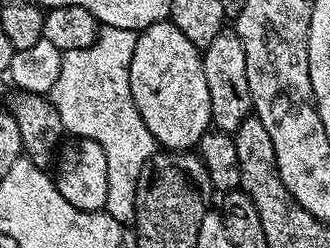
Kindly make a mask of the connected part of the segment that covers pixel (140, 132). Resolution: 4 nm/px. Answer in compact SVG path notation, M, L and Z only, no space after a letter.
M104 27L89 46L63 53L61 74L49 93L64 129L72 137L93 139L105 152L108 162L105 211L128 226L135 223L135 191L137 178L141 178L141 166L145 166L157 150L153 134L149 134L149 126L145 126L129 86L129 66L136 46L137 33L133 30Z

